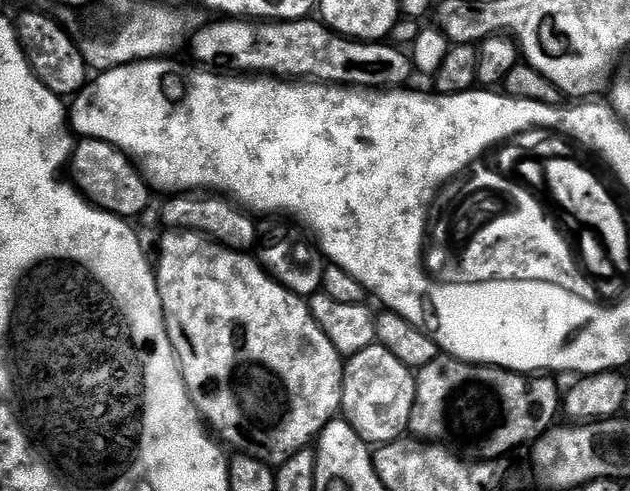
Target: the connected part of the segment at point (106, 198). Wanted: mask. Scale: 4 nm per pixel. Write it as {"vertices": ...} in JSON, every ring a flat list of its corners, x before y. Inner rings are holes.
{"vertices":[[81,139,72,149,71,168,70,180,76,191,103,212,133,218,132,216,140,216,147,210,148,192,150,193,148,181,140,175,139,168,128,156,114,145,101,140]]}

